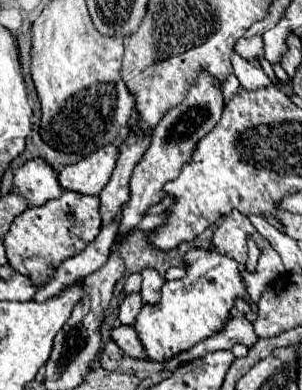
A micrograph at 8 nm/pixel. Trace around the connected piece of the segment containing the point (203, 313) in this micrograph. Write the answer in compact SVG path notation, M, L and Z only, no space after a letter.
M191 248L183 256L185 260L185 278L167 280L161 288L161 298L157 304L143 304L139 316L135 318L135 332L145 348L147 360L165 364L181 352L191 350L197 342L207 340L219 334L227 320L231 318L231 310L235 308L235 300L245 300L255 308L249 300L245 280L239 272L239 262L227 254L221 254L217 248Z

